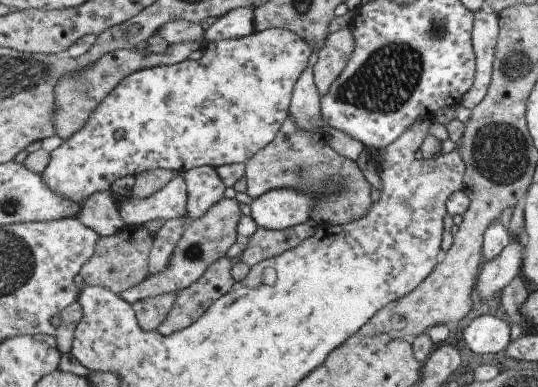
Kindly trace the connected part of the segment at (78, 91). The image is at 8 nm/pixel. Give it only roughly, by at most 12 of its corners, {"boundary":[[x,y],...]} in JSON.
{"boundary":[[202,44],[163,54],[117,49],[62,74],[50,121],[64,141],[127,75],[184,61]]}

